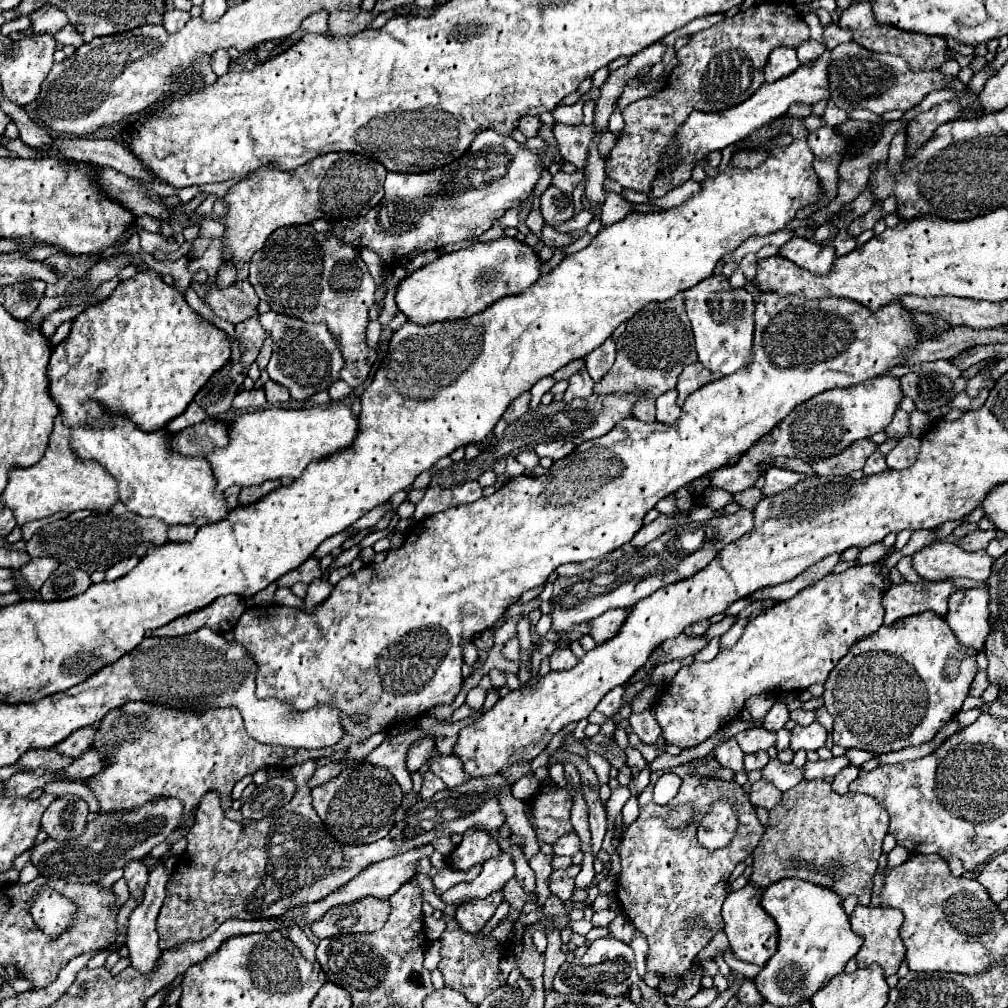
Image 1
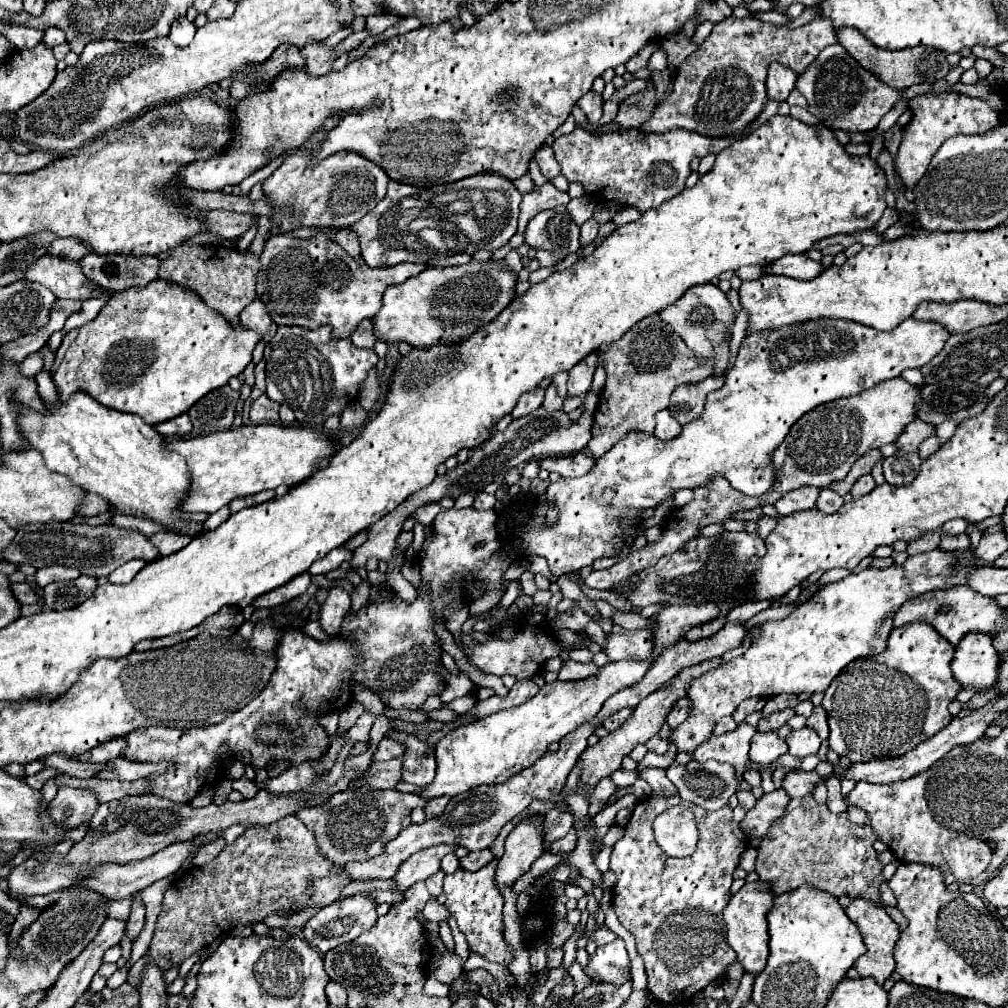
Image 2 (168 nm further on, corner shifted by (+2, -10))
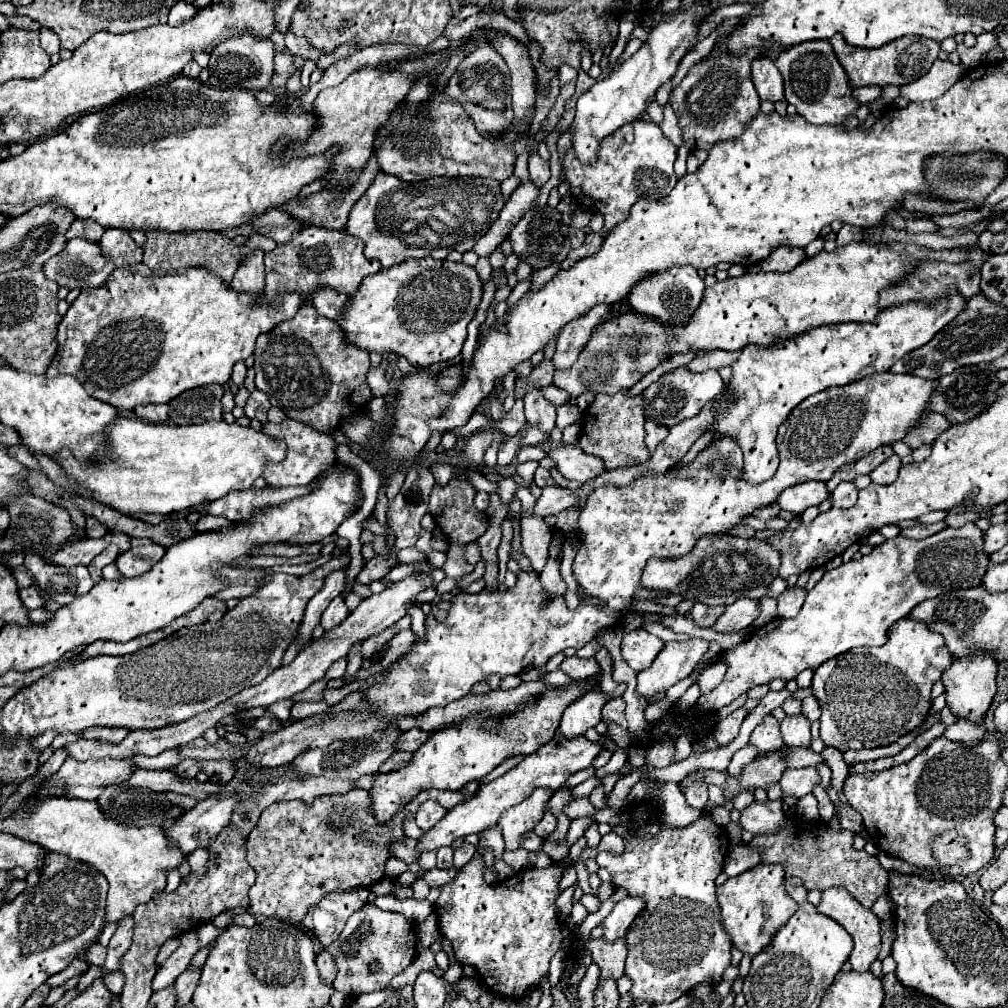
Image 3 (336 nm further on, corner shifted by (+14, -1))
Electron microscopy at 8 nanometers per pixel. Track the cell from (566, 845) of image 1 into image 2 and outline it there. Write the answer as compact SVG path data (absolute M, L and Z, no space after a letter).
M570 829L562 839L552 843L552 853L570 853L576 847L576 829Z

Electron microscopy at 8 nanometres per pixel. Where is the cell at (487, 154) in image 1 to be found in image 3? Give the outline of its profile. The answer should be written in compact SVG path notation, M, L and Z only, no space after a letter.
M378 172L370 188L356 200L350 210L350 218L346 224L346 232L364 242L364 256L380 260L382 268L390 268L402 264L408 258L440 258L444 260L450 250L466 252L472 250L474 242L478 242L486 230L494 224L500 210L504 208L504 194L500 190L500 182L494 178L430 178L420 182L404 182L386 172Z

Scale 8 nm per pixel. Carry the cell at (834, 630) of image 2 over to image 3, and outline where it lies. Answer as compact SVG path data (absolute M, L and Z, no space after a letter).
M972 522L962 528L946 528L934 536L928 536L924 540L914 538L892 538L884 544L876 546L872 554L862 556L860 560L850 560L842 564L840 568L834 568L822 576L820 582L808 592L806 602L798 616L794 618L774 618L766 626L758 628L748 640L740 642L738 646L720 652L718 660L722 660L728 670L724 674L724 680L710 690L708 694L702 694L690 714L706 714L716 712L722 706L728 706L734 698L748 692L752 686L768 684L774 678L780 680L794 680L802 670L812 668L816 670L826 660L848 652L856 646L882 646L886 642L886 630L900 618L908 616L910 610L926 598L936 598L952 588L970 588L980 584L982 574L988 570L988 556L982 550L982 530L978 530Z

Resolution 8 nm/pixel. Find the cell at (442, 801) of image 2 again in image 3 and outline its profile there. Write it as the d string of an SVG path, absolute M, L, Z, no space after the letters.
M426 800L420 804L420 808L416 812L416 824L422 830L430 830L444 814L446 814L446 808L442 808L436 800Z

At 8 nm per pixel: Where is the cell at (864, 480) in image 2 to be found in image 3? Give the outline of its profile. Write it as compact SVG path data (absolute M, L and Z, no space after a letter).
M842 482L834 492L832 492L832 506L834 508L850 508L854 506L858 498L858 488L854 482Z

